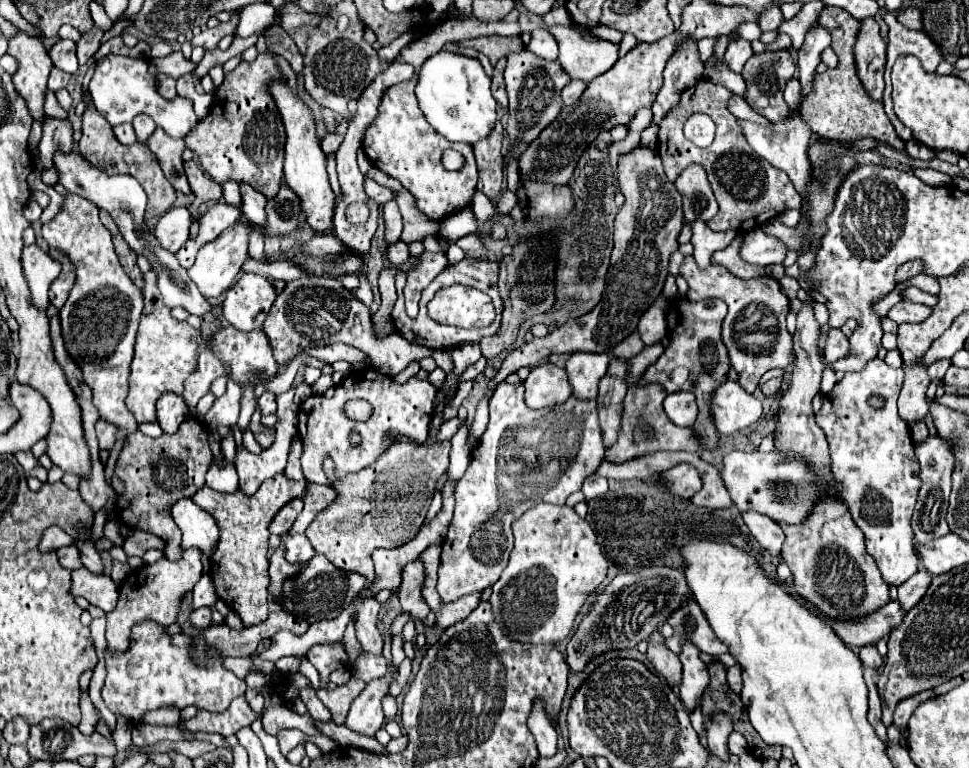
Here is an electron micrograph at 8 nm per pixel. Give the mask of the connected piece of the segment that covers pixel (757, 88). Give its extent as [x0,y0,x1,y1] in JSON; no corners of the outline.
[741,50,795,122]

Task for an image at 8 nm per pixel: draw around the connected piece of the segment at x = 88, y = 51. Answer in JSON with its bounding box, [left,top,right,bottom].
[77,28,103,64]

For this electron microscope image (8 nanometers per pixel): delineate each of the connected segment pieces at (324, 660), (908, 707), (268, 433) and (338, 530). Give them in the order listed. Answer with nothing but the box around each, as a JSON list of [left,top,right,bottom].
[[307,642,347,684],[895,690,935,728],[251,412,275,450],[305,442,451,580]]

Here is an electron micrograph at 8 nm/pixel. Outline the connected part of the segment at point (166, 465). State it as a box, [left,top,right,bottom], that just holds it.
[115,418,211,561]

